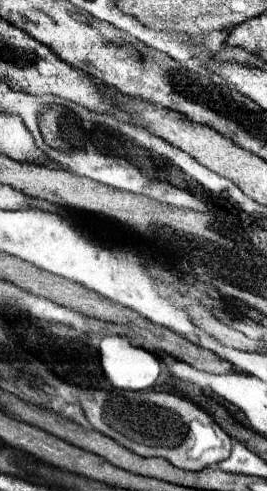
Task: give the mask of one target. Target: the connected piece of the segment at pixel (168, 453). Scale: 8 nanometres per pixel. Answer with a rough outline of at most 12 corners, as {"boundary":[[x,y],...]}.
{"boundary":[[85,389],[93,429],[201,471],[231,453],[207,411],[167,391]]}

